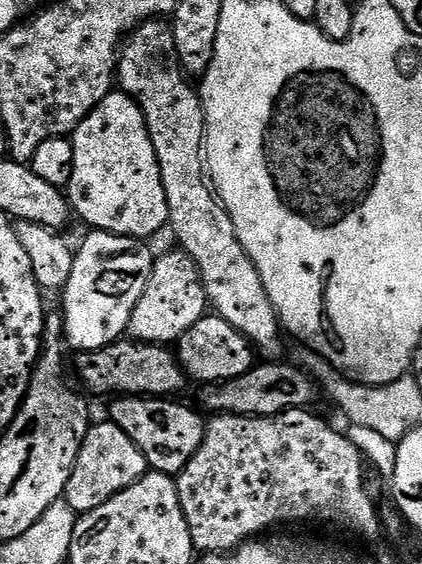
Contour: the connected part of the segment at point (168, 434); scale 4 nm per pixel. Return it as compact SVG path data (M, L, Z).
M123 396L111 403L114 405L110 408L109 419L116 426L120 426L120 430L124 430L124 434L128 434L128 438L132 438L132 442L136 442L140 454L144 454L147 465L153 471L177 474L184 470L184 466L188 466L190 459L200 450L206 438L208 424L205 419L202 421L203 413L201 411L198 411L199 413L193 412L186 404L170 403L174 402L167 402L162 398L147 398L145 396Z

